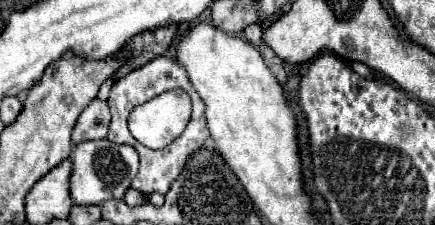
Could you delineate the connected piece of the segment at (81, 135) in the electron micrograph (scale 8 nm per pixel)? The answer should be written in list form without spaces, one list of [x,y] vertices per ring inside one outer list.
[[[94,98],[88,108],[80,114],[74,132],[72,132],[72,144],[80,144],[86,140],[102,140],[108,134],[110,126],[110,110],[106,102]]]

